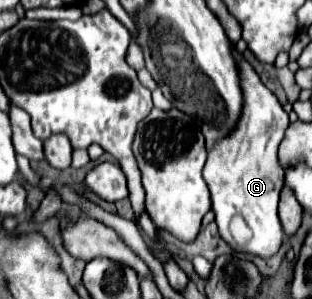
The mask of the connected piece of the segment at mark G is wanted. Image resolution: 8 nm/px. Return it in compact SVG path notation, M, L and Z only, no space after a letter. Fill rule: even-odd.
M237 51L235 57L243 61L243 77L247 77L247 109L243 109L243 121L239 121L239 129L235 129L231 137L217 141L217 147L209 151L203 177L211 191L215 221L219 225L221 237L235 251L269 259L287 239L277 211L279 193L283 189L283 169L277 161L277 149L291 121L279 99L259 81L253 67ZM235 215L243 215L245 223L253 231L253 237L245 243L237 243L231 235L229 225Z

